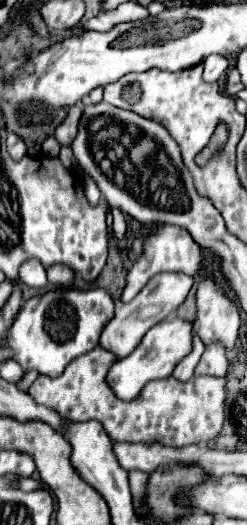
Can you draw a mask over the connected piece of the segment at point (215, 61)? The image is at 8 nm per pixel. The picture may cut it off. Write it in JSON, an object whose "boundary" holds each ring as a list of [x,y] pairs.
{"boundary":[[[208,56],[204,62],[204,74],[202,78],[206,82],[218,82],[218,78],[228,70],[228,60],[224,56]]]}

